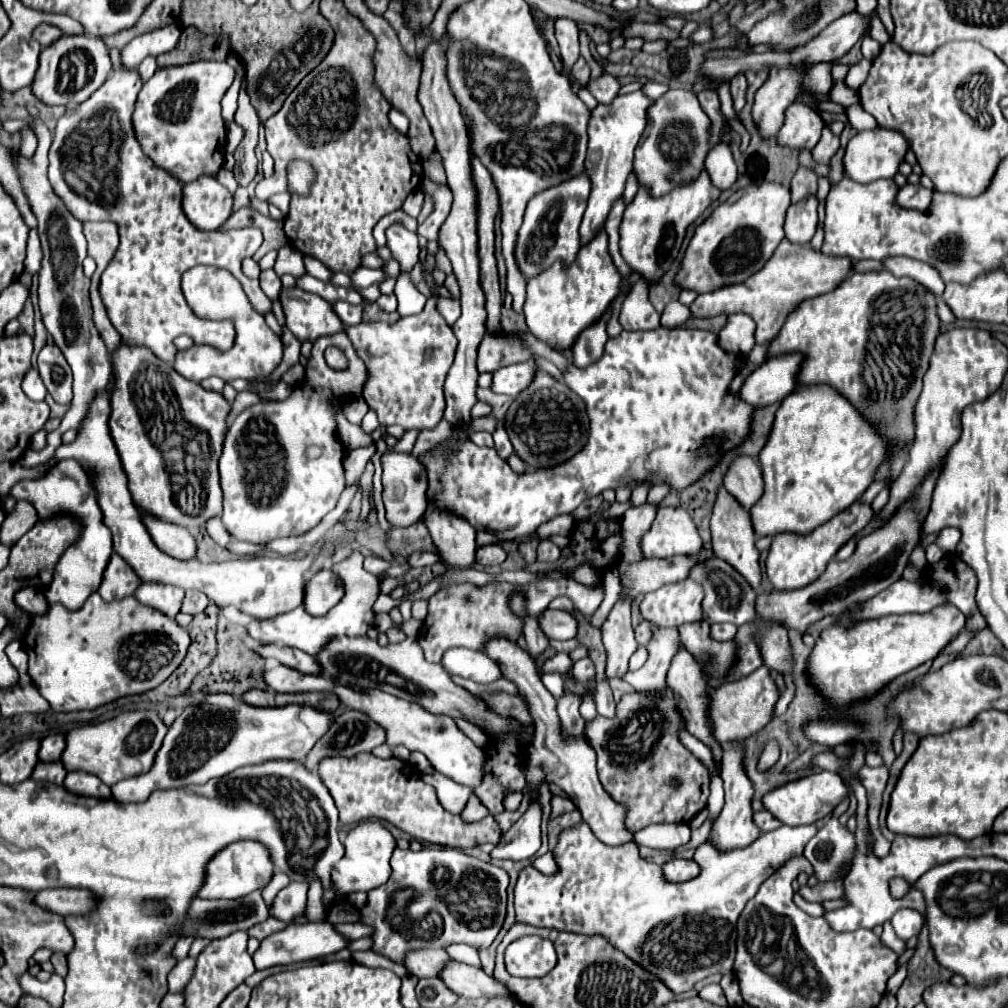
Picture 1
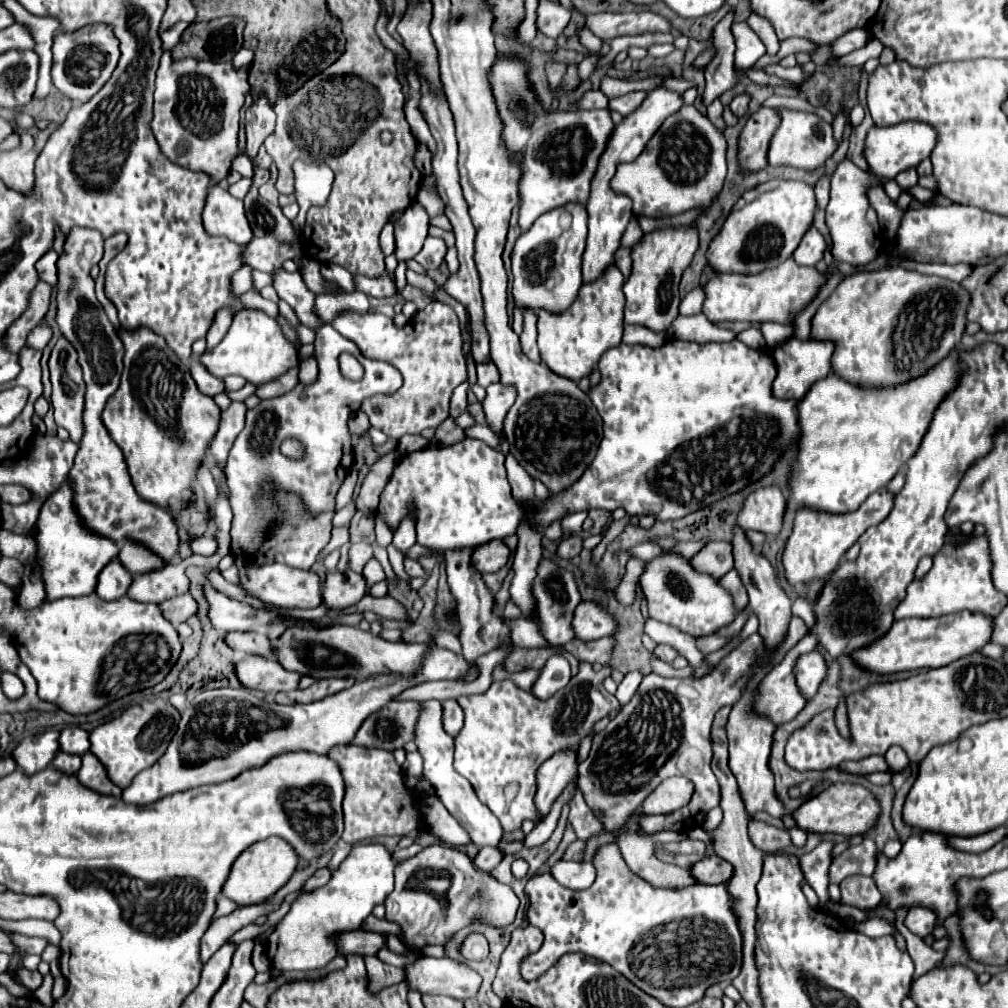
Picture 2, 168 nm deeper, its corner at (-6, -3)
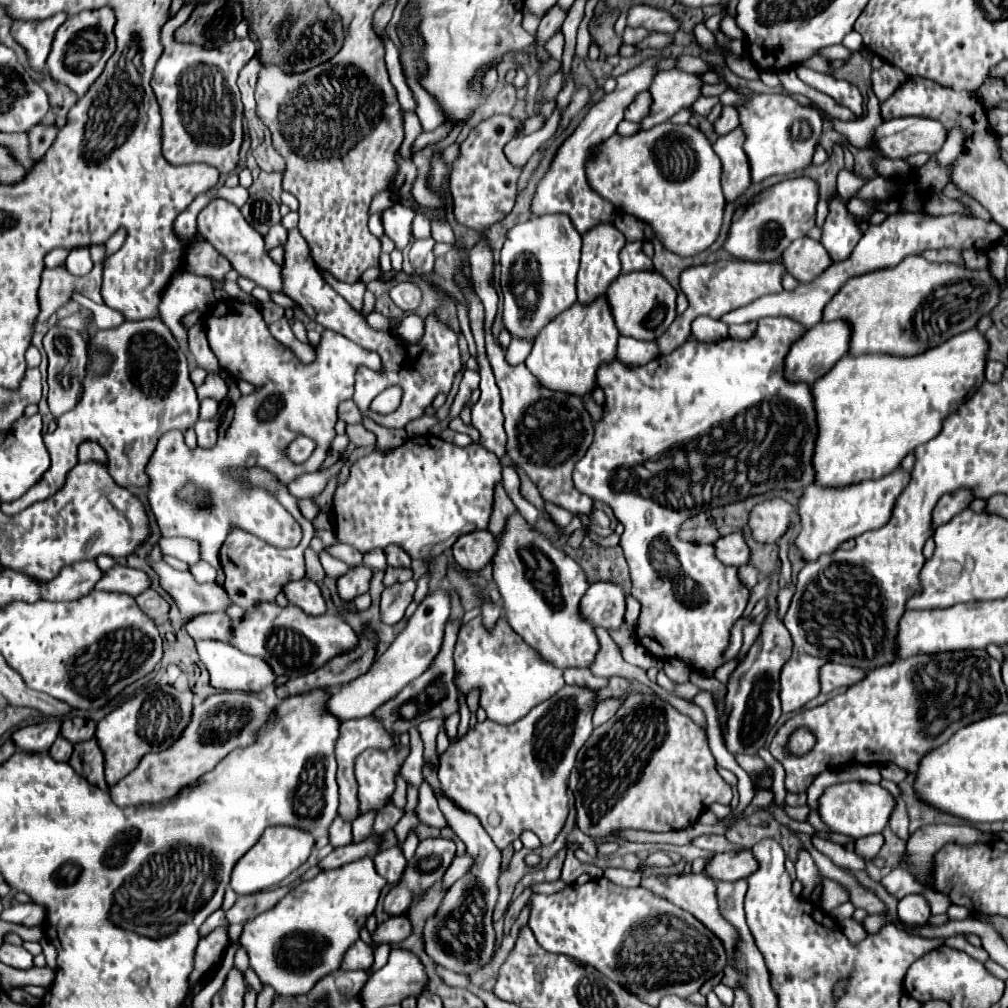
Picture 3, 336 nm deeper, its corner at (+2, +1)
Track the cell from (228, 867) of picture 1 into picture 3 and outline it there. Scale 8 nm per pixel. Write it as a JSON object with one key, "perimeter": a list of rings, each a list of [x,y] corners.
{"perimeter":[[[270,827],[262,833],[260,841],[234,865],[230,887],[236,895],[248,895],[256,891],[270,889],[286,879],[296,867],[300,867],[314,847],[314,837],[310,833],[300,833],[290,827]]]}

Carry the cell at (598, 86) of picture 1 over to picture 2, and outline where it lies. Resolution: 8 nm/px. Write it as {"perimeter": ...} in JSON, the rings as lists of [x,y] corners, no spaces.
{"perimeter":[[[636,91],[636,93],[628,93],[628,95],[622,95],[622,97],[616,97],[616,99],[610,99],[610,109],[622,113],[624,117],[634,113],[634,109],[638,109],[638,105],[642,105],[642,101],[646,99],[646,93],[644,91]]]}

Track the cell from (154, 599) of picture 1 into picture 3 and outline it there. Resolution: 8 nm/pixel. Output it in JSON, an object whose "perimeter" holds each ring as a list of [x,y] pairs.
{"perimeter":[[[114,565],[114,569],[104,573],[104,577],[102,577],[102,581],[98,581],[96,589],[138,597],[140,593],[150,589],[150,577],[140,569],[132,569],[126,565]]]}

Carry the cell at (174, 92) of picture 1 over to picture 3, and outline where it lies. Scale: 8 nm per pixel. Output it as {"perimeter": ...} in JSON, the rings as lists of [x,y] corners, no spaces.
{"perimeter":[[[184,5],[160,31],[164,51],[154,67],[152,89],[162,115],[162,155],[172,165],[206,163],[228,175],[238,163],[242,143],[242,101],[236,79],[240,69],[256,55],[256,43],[250,37],[234,39],[218,49],[176,43],[174,29],[190,17],[192,9],[194,5]]]}

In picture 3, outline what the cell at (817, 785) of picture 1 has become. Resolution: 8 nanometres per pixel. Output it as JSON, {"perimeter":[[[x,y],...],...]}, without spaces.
{"perimeter":[[[838,783],[828,787],[818,799],[820,819],[834,833],[842,833],[854,839],[880,833],[888,823],[892,809],[894,809],[894,797],[884,787],[872,783]]]}

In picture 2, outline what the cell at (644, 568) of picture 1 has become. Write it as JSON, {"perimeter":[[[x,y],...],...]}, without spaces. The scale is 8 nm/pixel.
{"perimeter":[[[710,541],[698,555],[692,557],[692,565],[700,573],[708,573],[708,575],[720,579],[730,569],[734,569],[732,543],[728,543],[728,541]]]}

